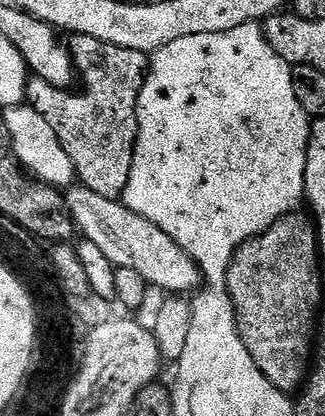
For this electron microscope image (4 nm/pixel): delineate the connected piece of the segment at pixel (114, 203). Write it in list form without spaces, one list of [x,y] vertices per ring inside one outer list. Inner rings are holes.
[[[80,183],[74,184],[64,199],[68,216],[80,236],[97,244],[117,269],[136,271],[147,284],[161,287],[166,295],[193,295],[202,288],[203,274],[191,255],[142,213],[131,211],[120,200],[107,199]]]

